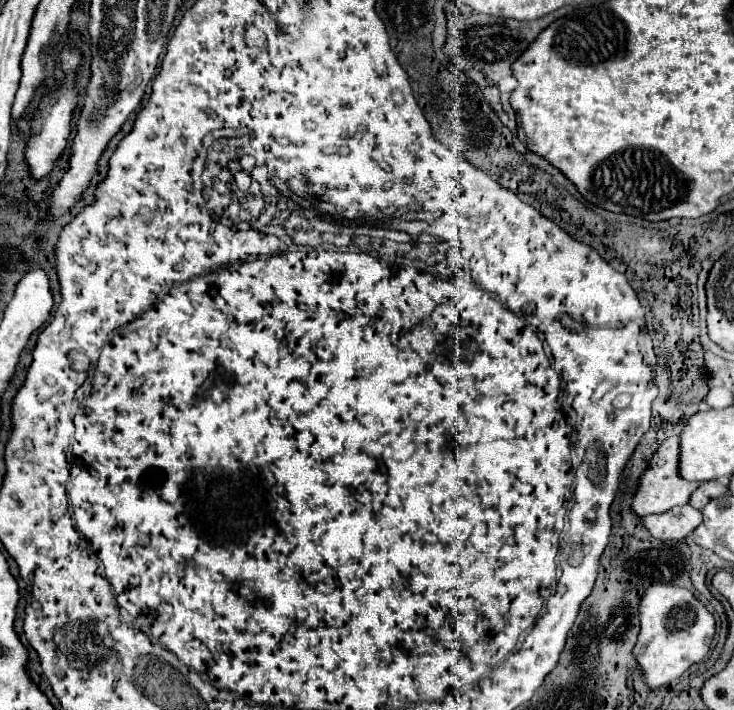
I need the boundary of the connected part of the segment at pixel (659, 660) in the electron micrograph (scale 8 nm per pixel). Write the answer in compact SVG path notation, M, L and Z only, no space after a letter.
M652 585L640 599L640 613L640 635L634 651L652 689L674 681L694 663L708 657L716 633L716 619L692 591L676 585Z

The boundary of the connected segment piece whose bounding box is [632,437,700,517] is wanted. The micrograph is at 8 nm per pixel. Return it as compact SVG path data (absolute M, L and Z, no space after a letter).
M668 437L660 445L660 449L654 453L650 467L646 469L646 473L640 479L640 487L632 501L632 511L636 515L644 517L644 515L652 515L652 513L664 513L678 505L686 505L690 501L690 495L698 489L698 485L700 483L696 483L696 481L682 479L682 475L680 475L680 439Z

